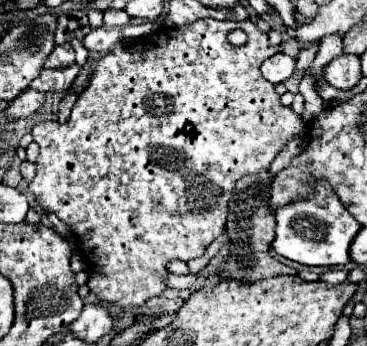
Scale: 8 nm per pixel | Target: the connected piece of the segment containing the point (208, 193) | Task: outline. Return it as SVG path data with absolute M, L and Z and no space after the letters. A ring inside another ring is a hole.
M249 18L243 22L231 22L231 20L197 20L189 26L181 28L159 28L153 36L143 36L137 38L129 44L119 44L107 56L103 56L89 78L87 88L83 94L77 98L77 104L71 110L71 116L67 122L41 122L33 128L33 140L39 144L41 154L35 162L37 166L37 176L29 184L29 192L35 196L39 206L43 210L51 210L63 220L65 224L71 226L75 238L77 238L77 252L89 262L89 288L91 292L107 304L115 306L141 306L153 296L159 296L167 286L165 286L165 276L167 272L167 262L169 260L183 260L189 262L193 258L203 256L207 246L223 234L225 230L225 220L227 220L227 204L229 198L233 196L233 186L235 182L245 176L245 174L255 174L257 170L263 170L265 166L271 166L273 158L281 152L281 148L287 144L289 138L301 134L305 130L305 124L301 118L287 106L281 104L279 94L275 92L275 86L261 78L259 66L263 64L265 58L279 54L281 46L275 46L269 42L267 32L261 32ZM233 30L243 30L247 32L247 42L243 46L233 46L227 40L227 34Z

